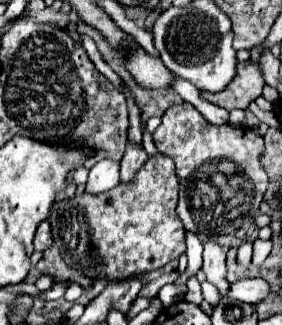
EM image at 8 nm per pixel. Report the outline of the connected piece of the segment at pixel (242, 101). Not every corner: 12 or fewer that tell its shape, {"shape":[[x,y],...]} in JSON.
{"shape":[[239,62],[235,80],[203,98],[233,110],[249,108],[263,92],[257,62]]}

